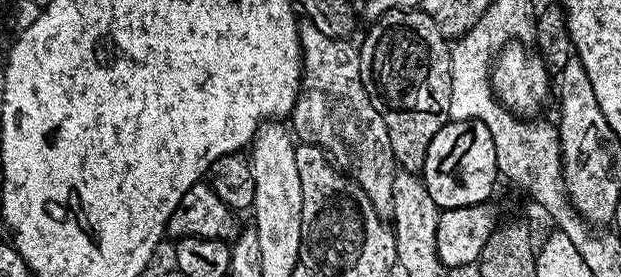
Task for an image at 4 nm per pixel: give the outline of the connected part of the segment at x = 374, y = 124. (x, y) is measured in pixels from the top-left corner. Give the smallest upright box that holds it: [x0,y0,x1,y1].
[290,20,398,216]

